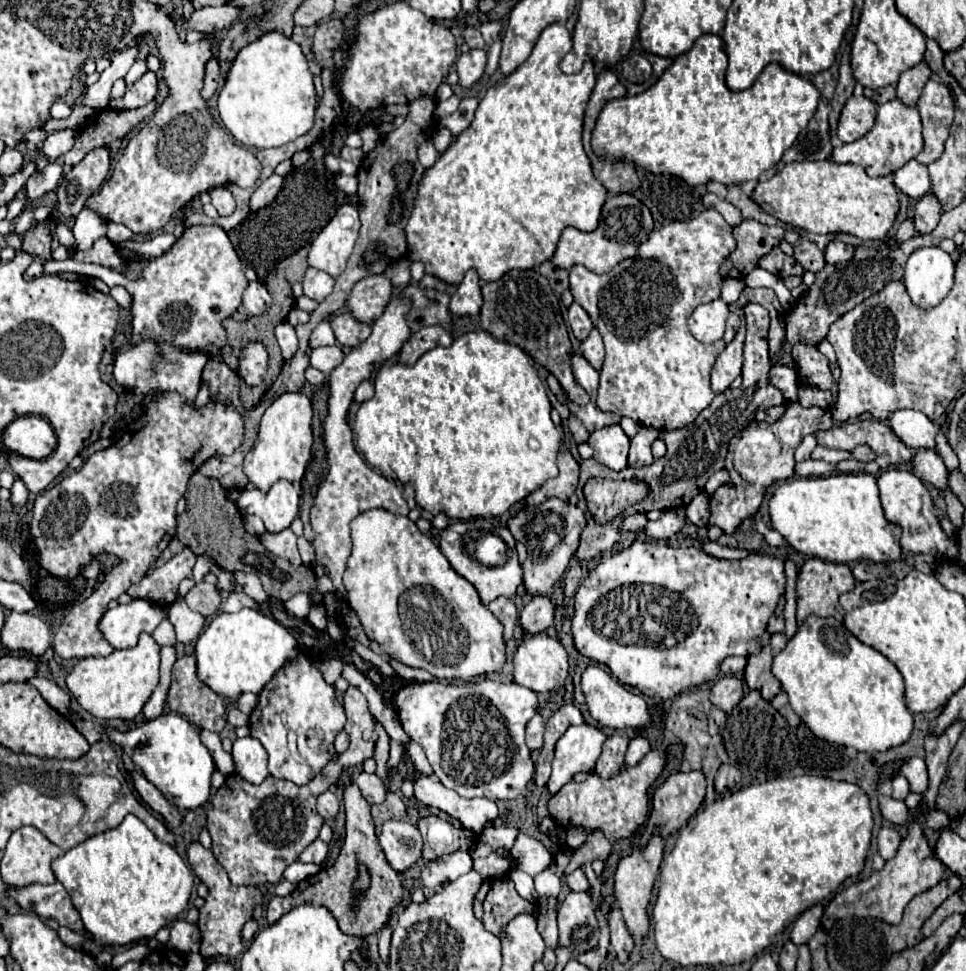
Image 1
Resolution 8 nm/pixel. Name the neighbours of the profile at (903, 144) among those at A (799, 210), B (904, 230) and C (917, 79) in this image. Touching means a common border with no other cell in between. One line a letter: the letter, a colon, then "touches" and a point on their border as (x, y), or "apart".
A: touches (862, 167)
B: apart
C: touches (905, 103)

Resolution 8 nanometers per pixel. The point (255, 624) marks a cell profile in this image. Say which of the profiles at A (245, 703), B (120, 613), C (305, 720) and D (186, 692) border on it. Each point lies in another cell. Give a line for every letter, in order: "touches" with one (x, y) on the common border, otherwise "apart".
A: touches (245, 693)
B: apart
C: touches (270, 678)
D: touches (206, 683)

